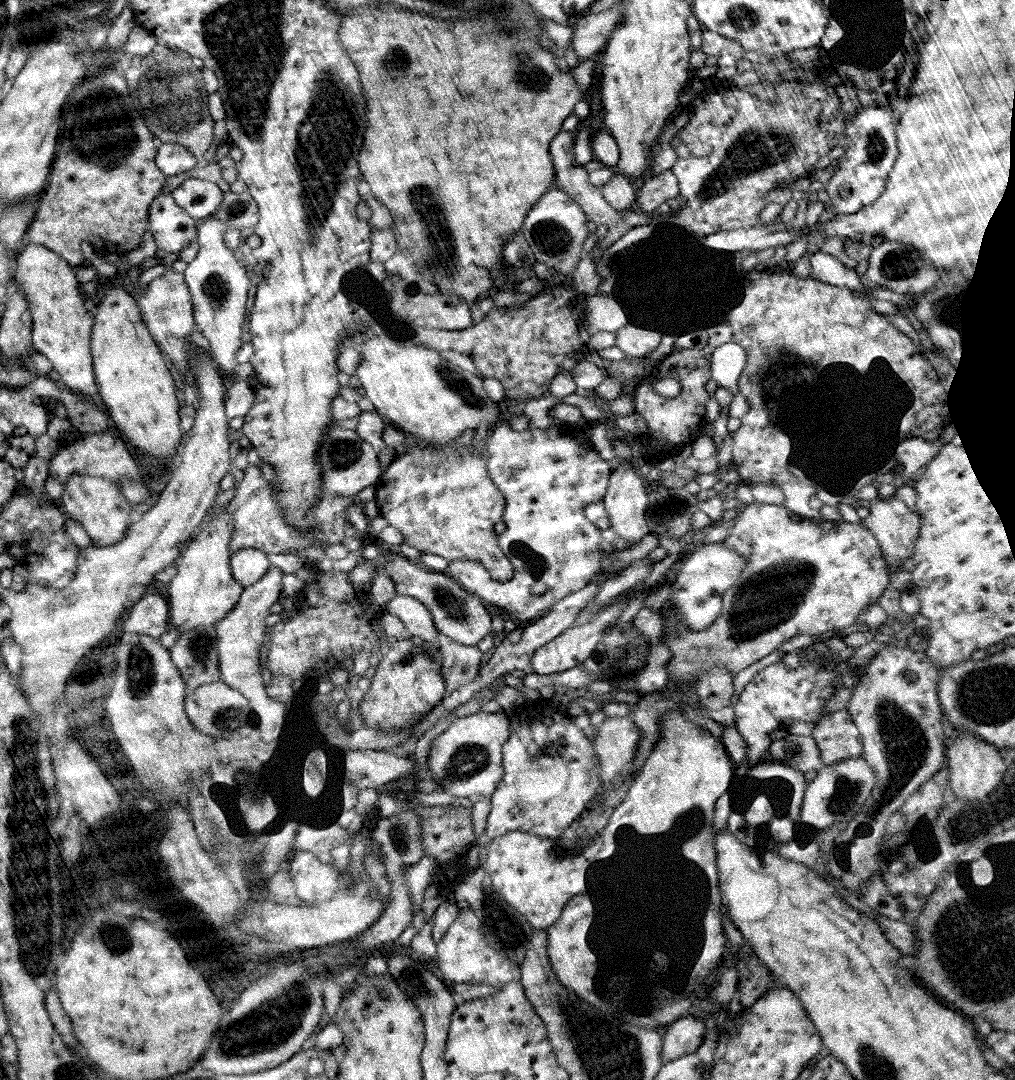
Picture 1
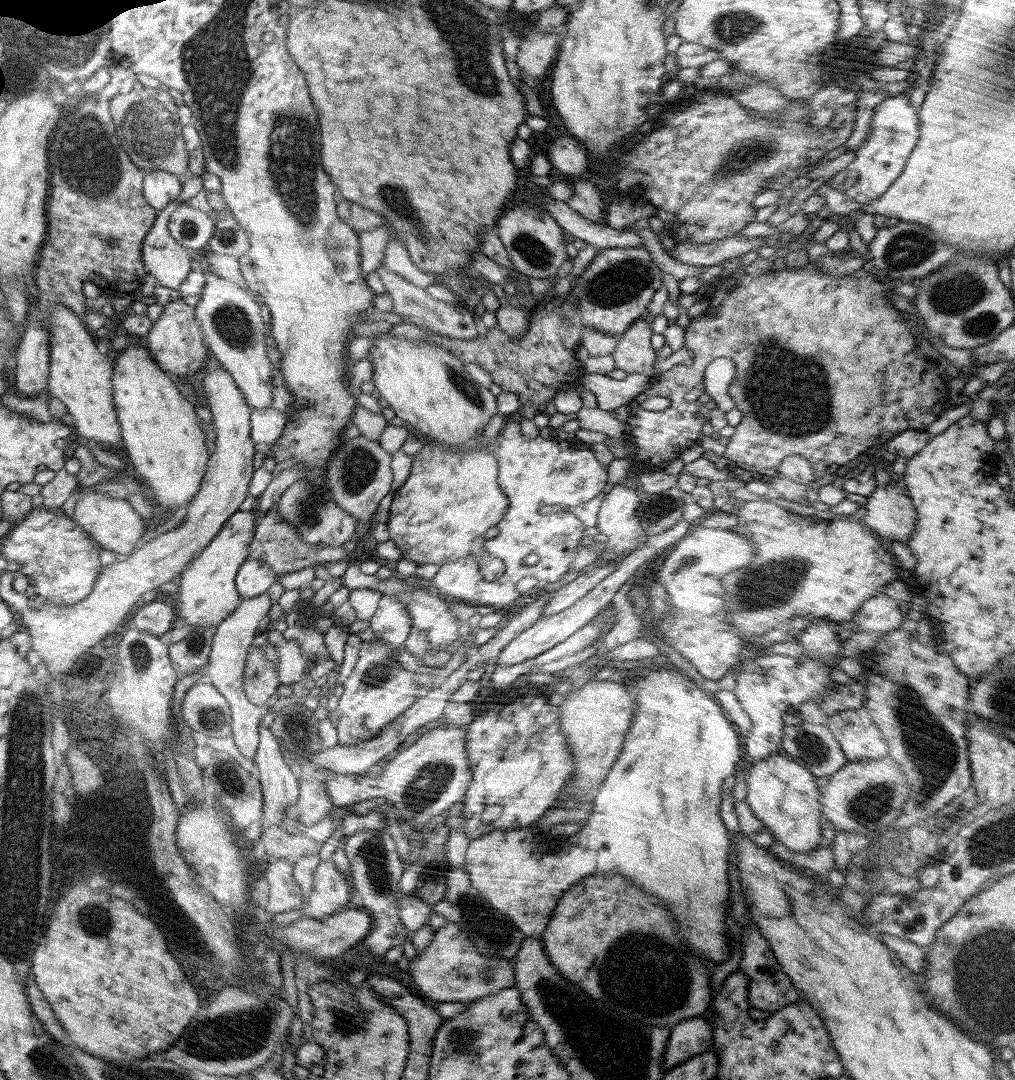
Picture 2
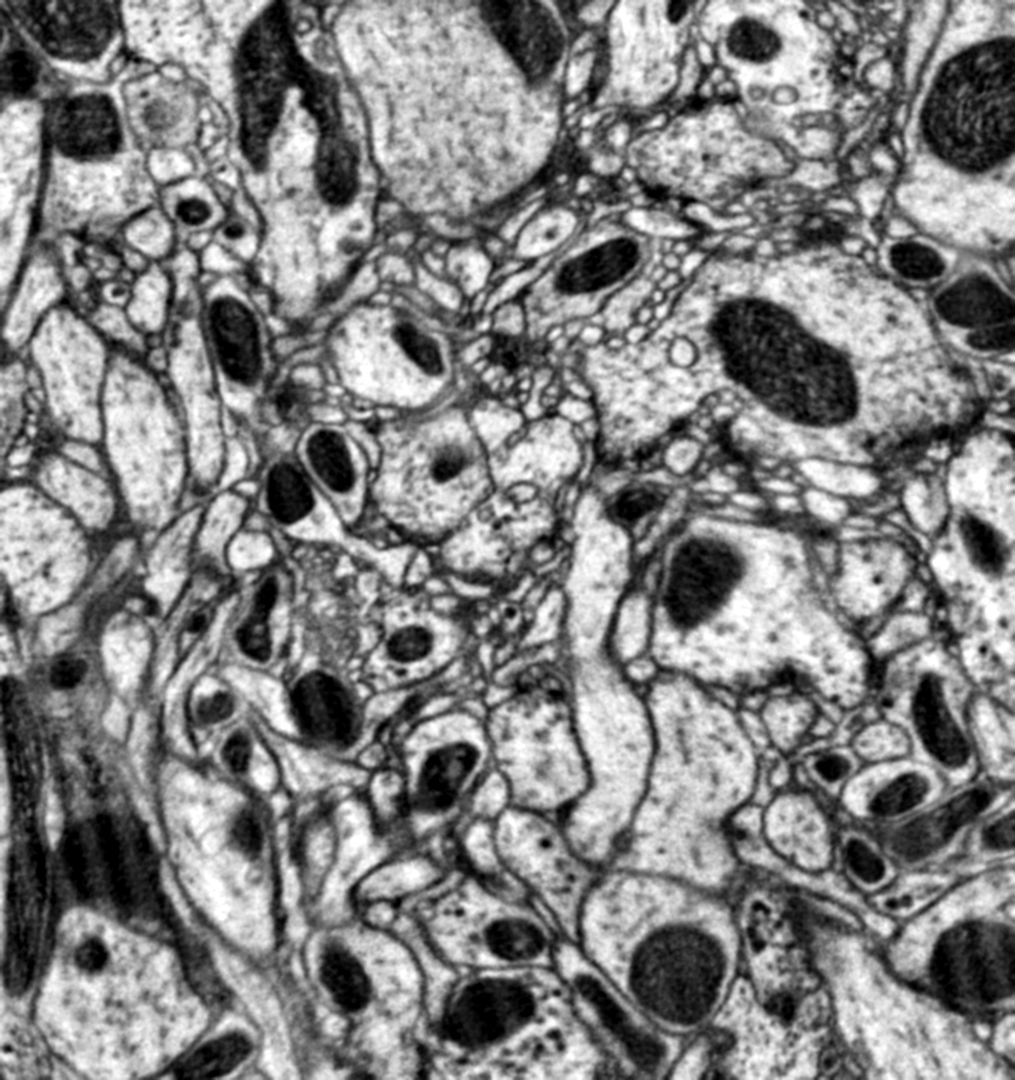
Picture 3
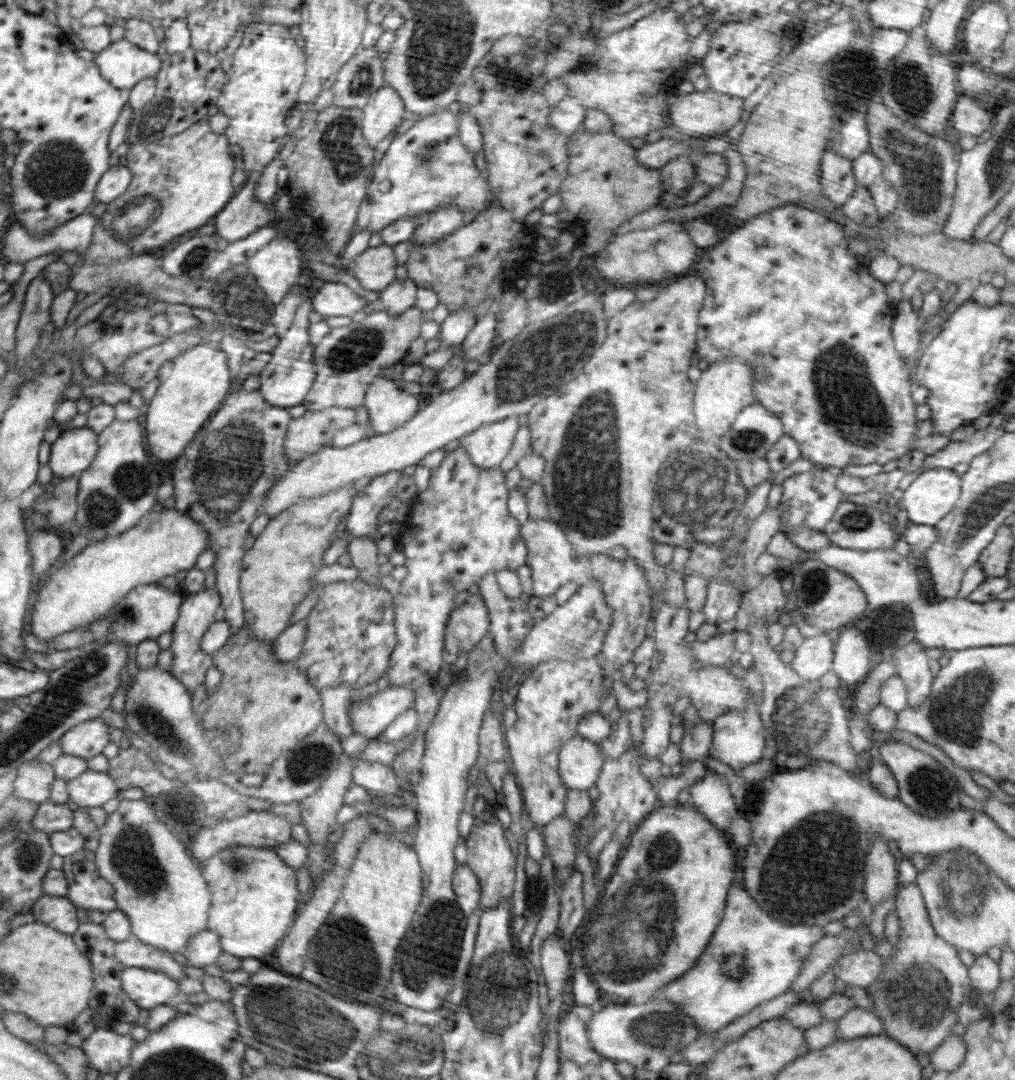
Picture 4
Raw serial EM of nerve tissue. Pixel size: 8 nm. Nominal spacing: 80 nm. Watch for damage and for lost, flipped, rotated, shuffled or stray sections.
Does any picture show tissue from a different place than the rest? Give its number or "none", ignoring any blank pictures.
4

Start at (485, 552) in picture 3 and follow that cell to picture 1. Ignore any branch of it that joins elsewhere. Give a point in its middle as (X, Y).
(549, 476)

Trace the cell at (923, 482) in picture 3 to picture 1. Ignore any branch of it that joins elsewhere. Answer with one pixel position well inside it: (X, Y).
(897, 527)

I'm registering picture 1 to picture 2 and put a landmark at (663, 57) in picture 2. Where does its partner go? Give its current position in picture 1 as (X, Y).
(688, 45)

